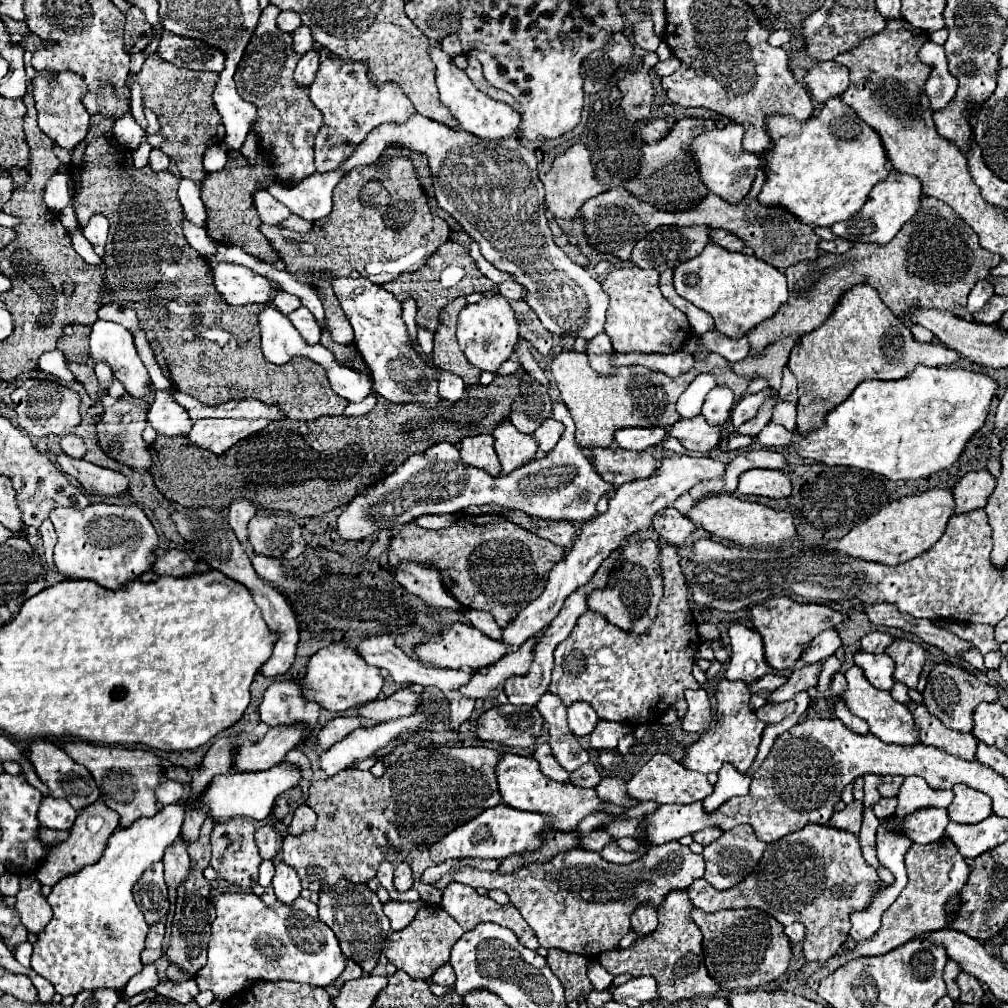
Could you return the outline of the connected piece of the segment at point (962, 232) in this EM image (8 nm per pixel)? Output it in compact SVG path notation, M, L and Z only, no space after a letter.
M924 196L918 216L914 216L910 224L904 224L902 232L898 232L890 244L858 242L844 254L824 254L818 260L804 260L786 268L784 274L788 278L790 300L794 302L786 302L770 320L748 332L750 354L762 356L764 348L778 338L804 336L810 330L816 330L832 314L838 298L848 288L864 282L880 292L884 304L898 318L910 306L938 310L964 306L976 280L984 280L1000 260L998 254L980 248L978 236L948 204Z

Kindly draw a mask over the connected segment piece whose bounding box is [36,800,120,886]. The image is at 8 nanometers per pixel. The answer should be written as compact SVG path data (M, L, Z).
M96 800L94 804L90 804L90 808L80 810L80 814L70 830L68 840L50 848L50 854L46 856L44 864L38 868L36 878L46 886L54 886L54 884L58 884L58 880L62 880L62 876L70 876L74 872L80 872L84 866L98 862L106 848L106 840L110 838L110 832L114 832L118 828L118 818L120 816L114 810L110 810L102 800Z

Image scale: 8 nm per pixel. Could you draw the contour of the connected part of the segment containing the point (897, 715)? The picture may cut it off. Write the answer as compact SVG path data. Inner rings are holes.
M852 666L846 672L846 680L848 680L848 690L844 694L846 706L850 708L852 714L864 718L870 724L870 734L878 736L882 742L894 742L894 744L904 744L904 746L914 746L914 744L920 742L920 736L918 736L918 730L914 726L914 718L912 718L910 710L906 706L894 702L890 692L876 690L864 678L864 672L858 666Z

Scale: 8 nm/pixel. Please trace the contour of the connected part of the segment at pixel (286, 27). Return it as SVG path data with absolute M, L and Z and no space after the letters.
M282 10L280 14L278 14L278 28L282 30L282 32L294 32L296 28L300 26L300 16L298 16L298 12L286 12L286 10Z

